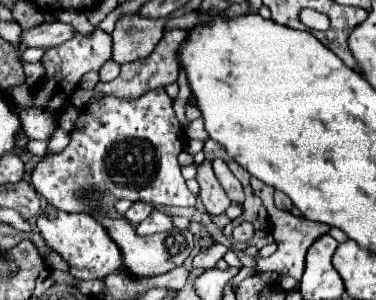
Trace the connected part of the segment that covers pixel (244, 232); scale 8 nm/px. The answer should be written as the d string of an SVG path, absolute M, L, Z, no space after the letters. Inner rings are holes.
M240 223L240 225L234 229L232 239L234 239L234 241L250 241L250 239L252 239L252 233L254 233L254 229L252 229L250 223Z

